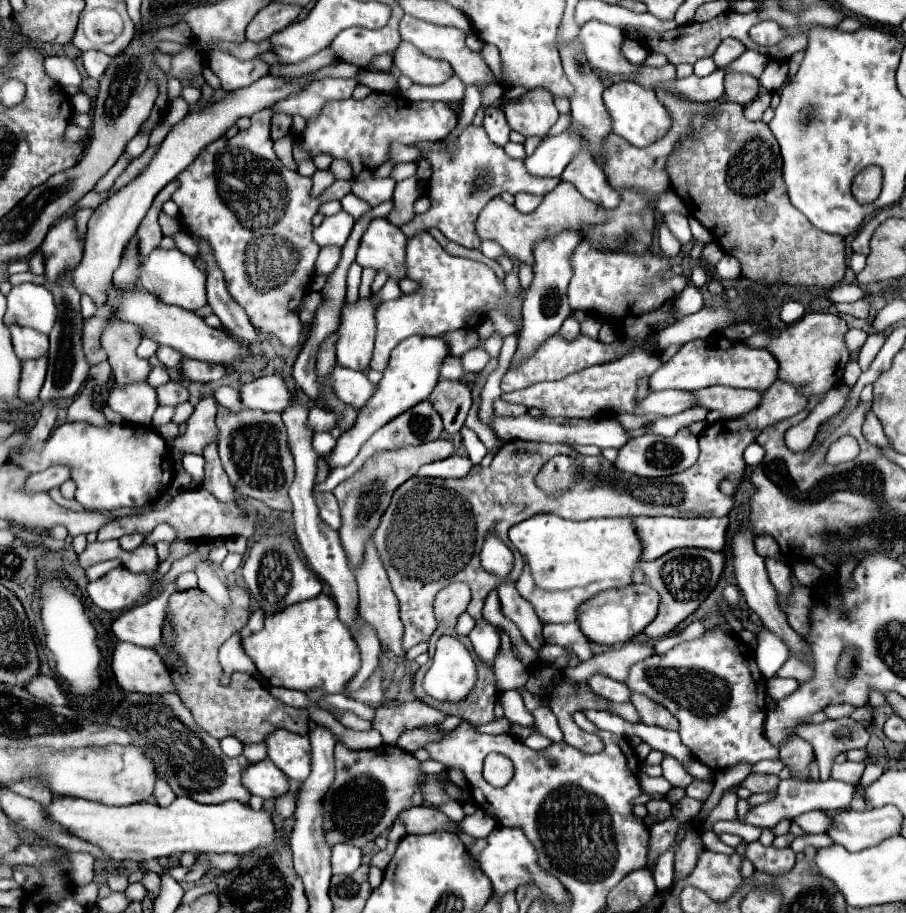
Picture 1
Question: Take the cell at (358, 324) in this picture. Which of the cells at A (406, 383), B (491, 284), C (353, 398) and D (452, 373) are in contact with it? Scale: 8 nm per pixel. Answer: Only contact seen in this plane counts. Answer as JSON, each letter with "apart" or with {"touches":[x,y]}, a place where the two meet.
{"A":"apart","B":{"touches":[375,336]},"C":{"touches":[348,367]},"D":"apart"}

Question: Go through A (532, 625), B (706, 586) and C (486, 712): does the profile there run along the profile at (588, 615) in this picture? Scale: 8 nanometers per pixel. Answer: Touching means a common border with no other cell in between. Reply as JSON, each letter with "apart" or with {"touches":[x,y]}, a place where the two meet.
{"A":"apart","B":{"touches":[657,607]},"C":"apart"}

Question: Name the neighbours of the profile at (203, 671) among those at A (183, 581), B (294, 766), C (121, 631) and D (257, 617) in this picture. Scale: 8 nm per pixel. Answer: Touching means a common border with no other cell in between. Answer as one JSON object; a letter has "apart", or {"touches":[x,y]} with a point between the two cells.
{"A":{"touches":[187,589]},"B":{"touches":[285,729]},"C":{"touches":[167,602]},"D":{"touches":[248,619]}}

